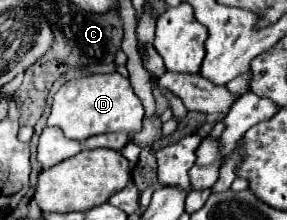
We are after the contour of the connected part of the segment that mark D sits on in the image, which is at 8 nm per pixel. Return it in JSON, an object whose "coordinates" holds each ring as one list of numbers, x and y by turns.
{"coordinates":[[121,73,111,75,89,75,75,81,67,81,53,97,51,113,47,119,49,127,59,127,65,137,75,141,85,141,93,135,129,131,135,133,141,129,143,105,131,89,129,79]]}

